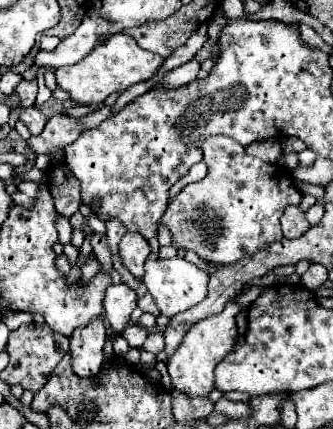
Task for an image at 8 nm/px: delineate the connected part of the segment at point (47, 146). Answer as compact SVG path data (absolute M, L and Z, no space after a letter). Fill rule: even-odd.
M53 115L47 125L45 131L37 137L31 137L27 141L27 145L35 151L35 153L45 153L51 155L53 151L65 149L65 145L73 143L79 133L83 133L79 119L77 117L67 117L67 115Z

